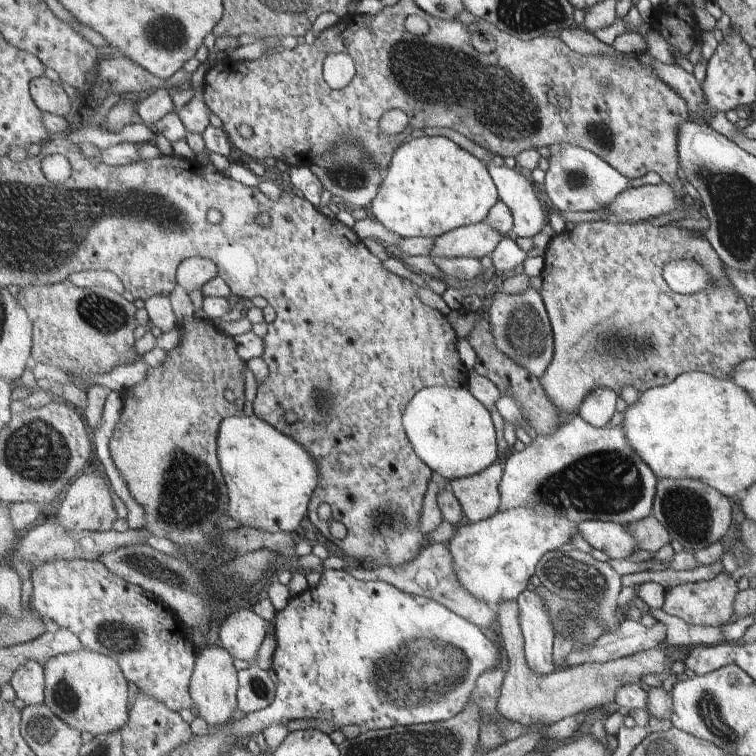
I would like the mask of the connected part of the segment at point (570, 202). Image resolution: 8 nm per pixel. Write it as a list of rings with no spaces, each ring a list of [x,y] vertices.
[[[563,141],[549,148],[552,153],[549,168],[545,171],[545,186],[554,208],[583,213],[594,208],[607,208],[615,197],[629,188],[629,179],[625,175],[580,144]]]

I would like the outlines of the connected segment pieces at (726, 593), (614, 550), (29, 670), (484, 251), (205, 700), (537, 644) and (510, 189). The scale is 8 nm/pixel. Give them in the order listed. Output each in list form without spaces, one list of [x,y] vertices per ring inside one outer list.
[[[719,574],[714,579],[700,580],[695,583],[683,583],[666,591],[663,610],[671,616],[682,618],[694,625],[724,625],[732,613],[732,604],[737,594],[736,580],[731,574]]]
[[[590,520],[580,523],[578,532],[593,548],[601,549],[612,558],[629,558],[633,552],[638,550],[638,544],[632,532],[627,526],[614,523],[613,521]]]
[[[30,660],[22,664],[14,672],[11,683],[26,705],[40,705],[46,701],[46,674],[40,662]]]
[[[486,221],[465,225],[437,237],[429,256],[442,259],[457,257],[481,259],[483,256],[493,254],[503,237],[495,227]]]
[[[221,643],[205,645],[197,650],[197,660],[190,680],[192,697],[197,707],[198,716],[210,725],[226,725],[233,719],[238,708],[240,690],[239,671],[233,664],[234,656]]]
[[[529,587],[517,600],[520,608],[520,625],[524,634],[527,668],[546,675],[556,670],[554,662],[554,638],[556,630],[550,615],[548,600],[537,590]]]
[[[500,162],[489,165],[488,169],[500,192],[500,201],[506,202],[514,214],[512,235],[533,238],[542,233],[545,228],[545,212],[532,181],[518,170],[507,168]]]

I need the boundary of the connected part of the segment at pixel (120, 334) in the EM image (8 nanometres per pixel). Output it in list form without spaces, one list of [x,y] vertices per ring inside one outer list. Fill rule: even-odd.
[[[63,282],[52,285],[28,285],[17,298],[27,309],[34,324],[32,364],[54,365],[70,373],[108,373],[117,365],[138,360],[135,354],[135,330],[138,309],[133,297],[120,295],[107,287],[83,289]]]

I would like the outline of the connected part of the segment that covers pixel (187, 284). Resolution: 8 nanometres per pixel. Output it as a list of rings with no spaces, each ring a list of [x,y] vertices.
[[[191,257],[178,268],[178,284],[187,292],[202,289],[205,284],[219,276],[218,266],[211,259]]]

